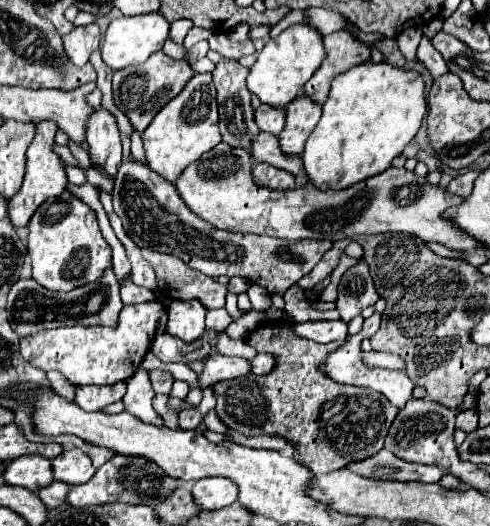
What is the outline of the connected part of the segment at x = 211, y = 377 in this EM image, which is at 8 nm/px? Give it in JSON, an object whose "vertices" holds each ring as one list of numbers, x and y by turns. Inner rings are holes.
{"vertices":[[214,353,206,361,206,367,198,375,198,379,200,379,200,387,206,387,206,385,212,385,212,383,218,383,218,381,226,381,226,379,236,379,236,377,248,375,250,371,252,371,252,367,250,367,248,359]]}

